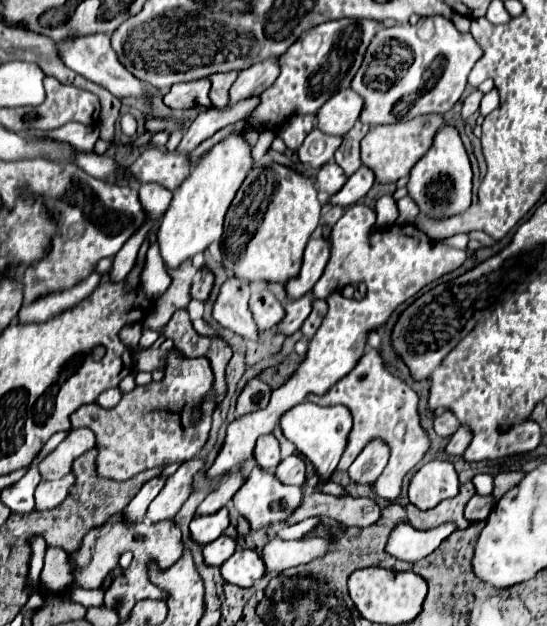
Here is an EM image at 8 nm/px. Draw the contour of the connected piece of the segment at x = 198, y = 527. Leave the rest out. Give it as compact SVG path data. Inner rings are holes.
M222 507L220 511L216 511L212 515L194 517L192 523L190 523L190 537L198 545L208 545L208 543L216 541L226 531L228 525L230 525L228 509Z

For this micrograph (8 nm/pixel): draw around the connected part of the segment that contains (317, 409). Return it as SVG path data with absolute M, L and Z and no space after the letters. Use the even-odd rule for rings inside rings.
M302 401L300 405L296 405L296 407L288 409L288 413L284 413L284 417L280 419L280 429L282 429L284 437L288 441L292 441L296 445L296 449L314 463L320 483L326 483L326 481L330 481L330 477L342 457L342 451L346 447L346 439L352 429L352 415L344 405L320 407L320 405Z

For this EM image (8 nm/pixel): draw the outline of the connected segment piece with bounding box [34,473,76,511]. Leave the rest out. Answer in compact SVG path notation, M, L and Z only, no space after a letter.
M68 473L58 481L40 481L34 493L36 509L44 511L60 505L66 499L66 493L74 485L74 481L74 473Z

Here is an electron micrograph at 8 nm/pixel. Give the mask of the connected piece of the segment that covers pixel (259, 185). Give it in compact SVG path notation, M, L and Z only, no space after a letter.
M272 165L272 167L252 167L244 185L240 185L236 193L236 201L232 201L228 209L228 217L224 221L224 237L222 237L222 253L224 267L232 269L236 277L244 281L280 281L296 277L302 265L304 247L320 223L320 201L314 181L304 177L292 167Z

